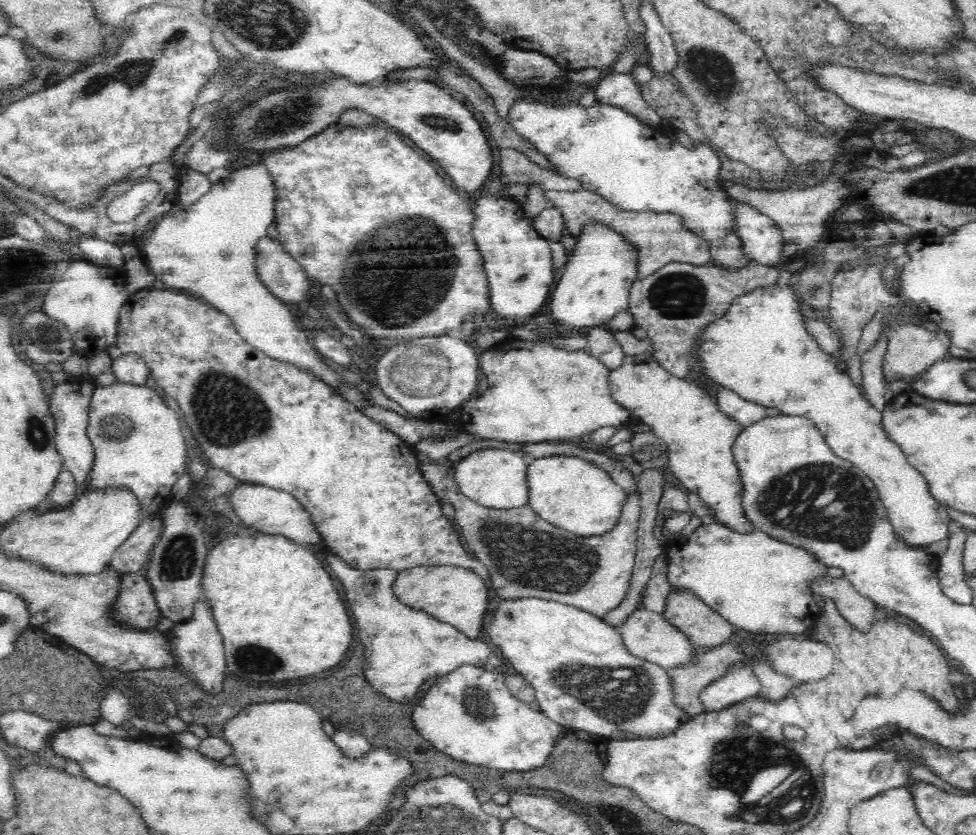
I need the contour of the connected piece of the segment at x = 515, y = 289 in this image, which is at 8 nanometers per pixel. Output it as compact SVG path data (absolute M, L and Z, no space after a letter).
M484 196L478 200L476 206L476 220L472 226L474 240L478 244L478 250L483 257L484 271L489 283L490 308L494 313L504 318L516 318L516 316L530 316L536 310L542 308L548 300L550 286L554 282L554 268L552 268L552 250L550 244L530 224L524 215L522 205L505 196Z

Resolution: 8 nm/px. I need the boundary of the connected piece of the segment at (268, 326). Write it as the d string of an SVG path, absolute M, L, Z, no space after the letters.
M262 164L240 168L231 172L232 176L222 179L212 186L208 194L204 194L196 204L188 205L174 214L162 214L152 219L152 228L148 229L148 237L137 240L140 253L154 274L155 279L164 283L168 291L185 290L194 296L201 296L208 300L216 310L222 311L232 320L234 327L244 337L244 340L276 360L286 361L296 367L302 367L312 372L324 383L339 391L342 386L352 386L339 373L340 367L329 363L319 352L308 343L302 330L296 328L292 318L292 305L284 303L273 296L272 292L259 280L256 269L256 245L266 236L268 227L275 222L275 194L276 187L268 167Z

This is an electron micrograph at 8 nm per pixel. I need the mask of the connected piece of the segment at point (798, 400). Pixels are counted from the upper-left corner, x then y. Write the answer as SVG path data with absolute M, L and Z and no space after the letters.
M810 250L802 253L800 257L794 257L790 262L781 262L777 266L780 278L776 284L756 288L732 303L724 317L707 327L698 340L694 356L698 358L706 378L717 382L720 387L728 388L736 392L736 395L740 394L746 400L752 400L766 408L778 408L784 415L804 416L816 423L834 454L844 460L850 460L872 479L886 507L888 519L901 542L911 547L934 542L941 544L949 538L951 518L946 508L932 497L924 475L908 462L908 457L900 449L900 445L892 441L882 429L882 412L868 401L861 388L852 382L850 375L838 370L837 356L825 353L805 326L805 316L800 309L803 302L799 299L795 286L792 286L793 276L812 269L818 264L819 258L818 250Z

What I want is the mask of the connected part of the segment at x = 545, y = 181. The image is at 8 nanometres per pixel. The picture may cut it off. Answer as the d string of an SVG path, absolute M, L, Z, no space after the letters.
M516 148L499 149L503 180L509 183L532 183L542 185L544 190L582 190L578 179L564 177L552 170L542 168Z

